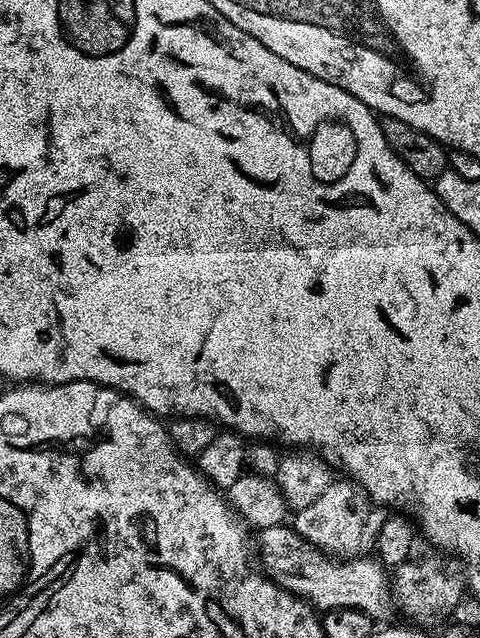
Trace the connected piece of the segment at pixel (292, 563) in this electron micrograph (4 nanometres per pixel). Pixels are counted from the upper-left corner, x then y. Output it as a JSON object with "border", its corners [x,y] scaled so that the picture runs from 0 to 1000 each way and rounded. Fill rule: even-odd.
{"border":[[[604,823],[558,826],[540,834],[538,843],[538,876],[542,870],[540,887],[548,900],[606,933],[619,933],[660,959],[735,951],[763,961],[777,973],[792,973],[808,962],[819,962],[813,901],[800,884],[781,875],[702,876],[679,870],[638,850]]]}

